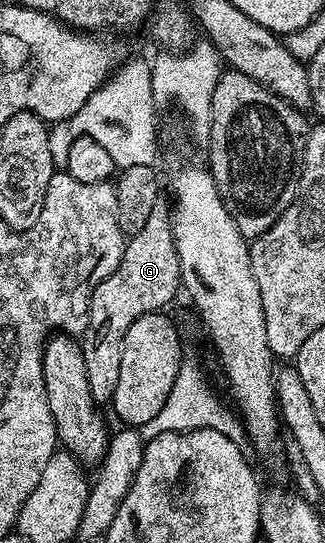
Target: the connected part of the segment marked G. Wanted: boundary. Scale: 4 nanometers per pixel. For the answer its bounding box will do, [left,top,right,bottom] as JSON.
[81,202,180,404]

